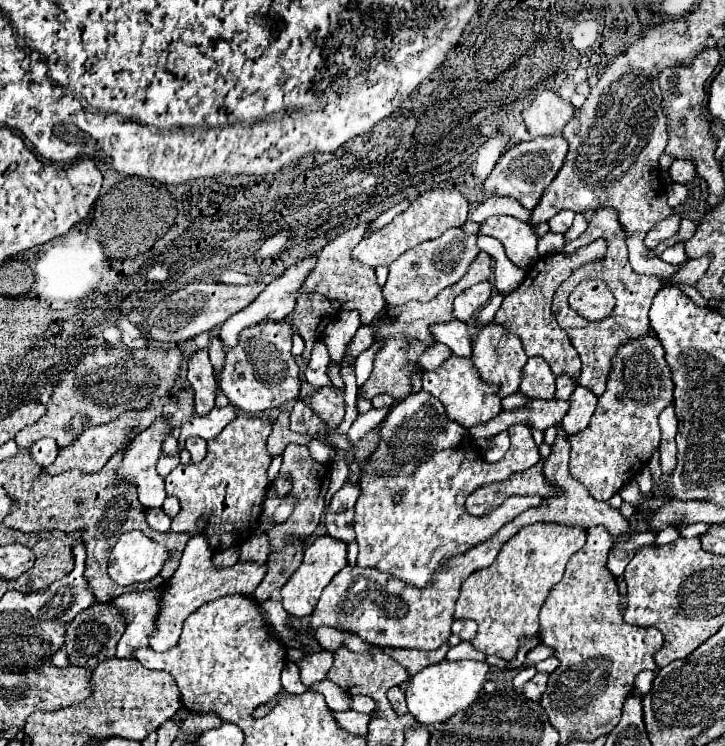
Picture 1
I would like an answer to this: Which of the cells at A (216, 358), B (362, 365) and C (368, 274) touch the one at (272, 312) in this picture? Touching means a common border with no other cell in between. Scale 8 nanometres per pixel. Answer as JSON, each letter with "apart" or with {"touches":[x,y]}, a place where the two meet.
{"A":{"touches":[222,341]},"B":"apart","C":{"touches":[309,272]}}

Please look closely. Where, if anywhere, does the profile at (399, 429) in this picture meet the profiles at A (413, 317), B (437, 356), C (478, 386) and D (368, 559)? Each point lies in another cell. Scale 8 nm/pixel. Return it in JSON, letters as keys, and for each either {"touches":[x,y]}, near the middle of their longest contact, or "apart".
{"A":{"touches":[403,398]},"B":"apart","C":{"touches":[444,408]},"D":{"touches":[415,468]}}

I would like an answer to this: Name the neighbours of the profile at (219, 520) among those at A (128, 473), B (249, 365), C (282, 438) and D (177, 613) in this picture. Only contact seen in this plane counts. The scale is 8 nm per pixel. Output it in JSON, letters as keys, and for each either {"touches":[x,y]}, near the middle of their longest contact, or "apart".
{"A":{"touches":[171,496]},"B":{"touches":[251,414]},"C":{"touches":[266,441]},"D":{"touches":[204,538]}}

